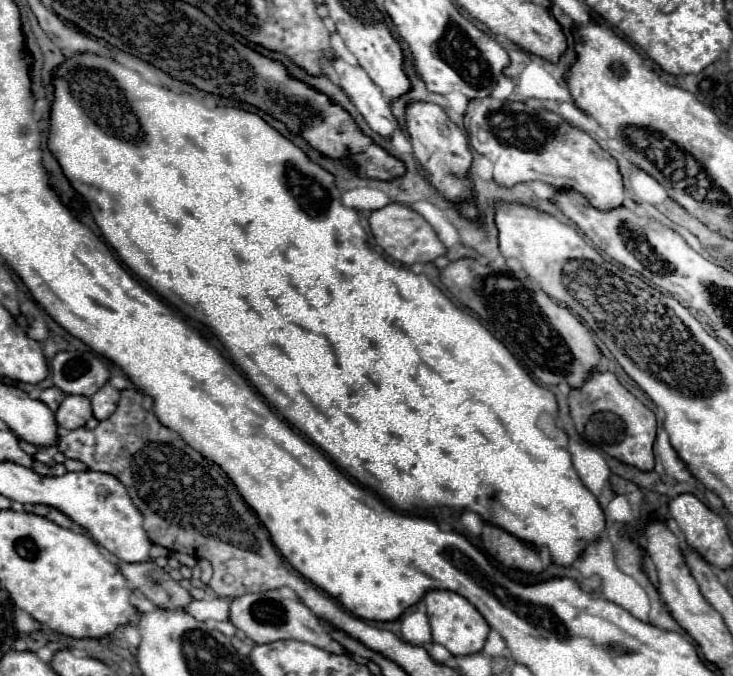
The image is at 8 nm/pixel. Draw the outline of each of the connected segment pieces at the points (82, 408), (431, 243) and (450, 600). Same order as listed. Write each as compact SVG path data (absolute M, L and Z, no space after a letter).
M69 394L59 410L55 412L55 420L59 428L65 430L75 430L85 426L85 422L91 418L91 400L87 396L77 396L77 394Z
M387 204L385 208L371 212L369 224L371 224L371 232L377 240L377 244L383 248L383 252L387 256L391 256L393 260L399 260L405 266L411 266L415 262L421 262L421 264L435 262L439 256L445 256L445 252L447 252L443 242L437 238L433 226L423 216L419 216L413 208L409 208L405 204Z
M431 590L425 594L425 606L427 606L427 616L429 624L433 630L433 642L445 646L453 656L465 656L465 654L477 654L483 650L487 634L489 634L489 624L487 620L479 614L479 610L465 600L457 592L449 590Z

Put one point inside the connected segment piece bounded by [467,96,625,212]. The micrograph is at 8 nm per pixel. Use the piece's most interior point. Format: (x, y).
(530, 144)

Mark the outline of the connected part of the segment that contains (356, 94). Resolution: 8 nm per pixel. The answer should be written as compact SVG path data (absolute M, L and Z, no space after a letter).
M335 58L331 66L341 78L341 88L351 96L351 102L361 112L369 128L383 138L391 138L393 132L399 128L399 122L395 120L391 106L383 98L381 90L373 84L365 70L361 70L359 66L349 66L341 58Z

